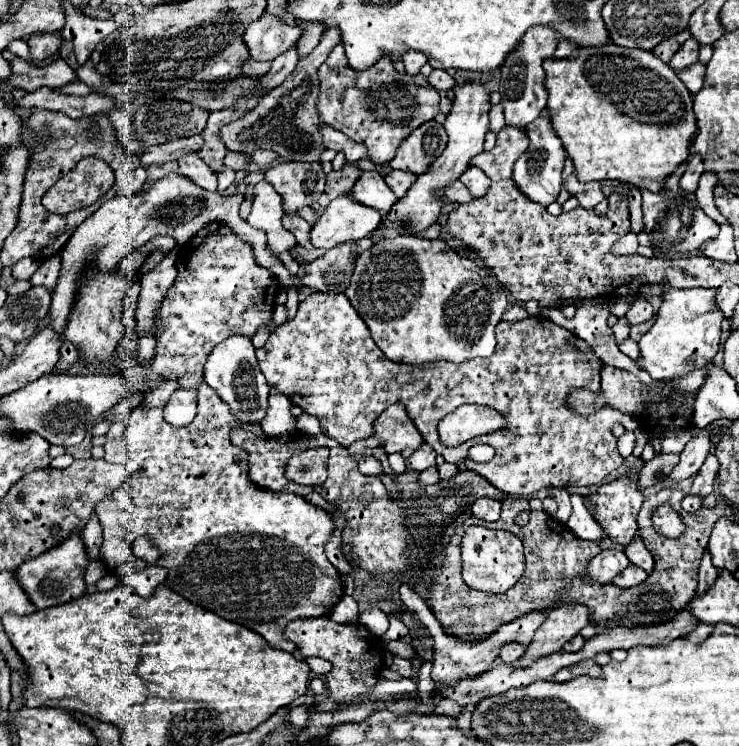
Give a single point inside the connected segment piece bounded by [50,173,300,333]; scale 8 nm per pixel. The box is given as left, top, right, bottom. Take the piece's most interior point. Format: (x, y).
(174, 206)

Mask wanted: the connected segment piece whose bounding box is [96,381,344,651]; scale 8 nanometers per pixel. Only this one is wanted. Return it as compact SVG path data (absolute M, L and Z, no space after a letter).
M164 381L160 387L146 393L146 403L130 413L126 431L104 443L104 459L112 463L126 463L132 473L128 479L108 495L98 507L96 515L104 529L104 543L100 549L102 561L112 575L128 575L144 569L148 563L132 553L132 543L146 535L160 549L156 565L168 569L166 585L188 601L240 625L260 633L272 647L294 651L286 641L284 629L290 621L300 617L330 615L334 603L344 595L340 573L324 555L324 543L330 537L334 523L326 511L310 505L304 497L286 491L260 489L248 479L248 453L230 441L230 431L244 429L256 437L266 437L258 423L240 423L232 417L228 405L204 381L198 383L198 413L188 427L172 427L164 421L162 409L170 395L178 389L178 381Z

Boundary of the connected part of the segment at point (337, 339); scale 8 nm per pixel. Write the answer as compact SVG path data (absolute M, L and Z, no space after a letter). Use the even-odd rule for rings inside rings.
M314 291L308 295L308 299L298 303L296 317L278 325L264 347L256 349L258 365L268 381L270 387L280 391L282 395L290 397L294 405L298 405L304 413L316 415L326 435L340 445L348 447L350 443L358 439L368 439L372 435L372 425L376 417L386 411L394 403L402 403L408 407L410 419L416 425L416 429L422 433L424 441L442 455L448 463L460 463L464 461L470 471L480 473L486 477L494 487L498 487L502 493L510 497L526 497L536 493L544 487L588 487L602 483L604 477L608 477L614 469L618 469L624 459L616 449L616 437L612 433L614 425L624 425L628 431L634 431L638 427L636 417L624 415L618 409L612 411L612 407L604 407L590 415L580 415L568 407L568 395L576 389L600 389L600 359L588 349L584 341L580 341L578 349L578 337L570 333L568 329L552 323L546 317L526 317L524 321L510 323L500 321L496 325L496 351L488 359L470 359L464 363L450 363L450 361L438 361L430 365L404 365L404 363L392 363L380 353L378 345L372 341L370 331L366 323L360 319L360 315L350 305L348 297L344 293L320 293ZM464 403L478 403L496 409L508 425L500 429L500 433L488 433L474 437L472 441L466 441L464 445L446 447L440 443L436 427L438 421L444 419L450 411ZM476 443L488 443L494 447L496 455L490 463L474 463L468 457L468 449Z

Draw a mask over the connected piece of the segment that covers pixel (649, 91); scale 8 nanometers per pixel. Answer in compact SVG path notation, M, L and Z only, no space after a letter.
M618 45L580 49L568 59L546 59L544 71L552 127L570 155L576 177L582 183L616 179L638 189L660 191L668 173L674 173L688 161L692 139L698 131L692 111L692 93L676 77L674 69L660 61L652 51Z

